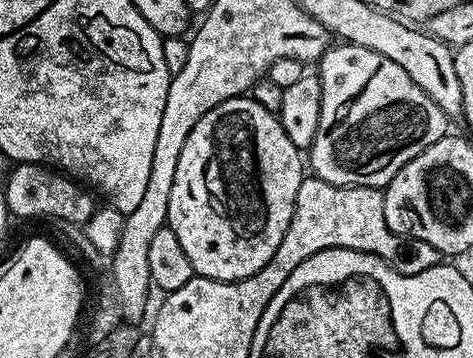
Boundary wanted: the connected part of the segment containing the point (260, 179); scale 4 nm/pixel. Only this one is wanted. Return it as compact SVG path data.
M251 97L227 99L214 109L210 109L210 113L206 113L206 117L202 117L198 121L198 125L194 125L194 129L186 137L186 145L182 145L182 157L178 157L178 169L174 172L174 185L170 188L170 205L168 206L166 226L174 229L193 272L199 278L217 279L227 283L245 279L258 273L258 269L262 269L262 265L266 265L266 261L270 261L270 257L274 257L278 245L282 245L282 237L286 237L286 229L292 220L298 189L304 178L306 178L306 163L302 158L301 148L296 147L294 141L290 141L290 137L286 137L279 118L273 112L262 109L262 105L258 105L258 101L254 101Z

